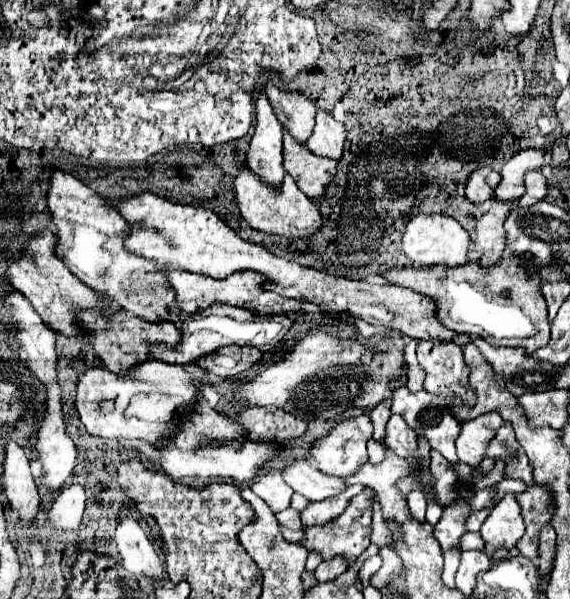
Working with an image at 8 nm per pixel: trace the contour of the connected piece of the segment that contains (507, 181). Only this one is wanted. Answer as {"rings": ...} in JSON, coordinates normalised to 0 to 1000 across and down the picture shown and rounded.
{"rings":[[[921,249],[900,259],[879,289],[879,306],[865,319],[865,336],[904,336],[918,326],[918,292],[928,282],[946,282],[956,272],[956,252],[949,249]]]}

